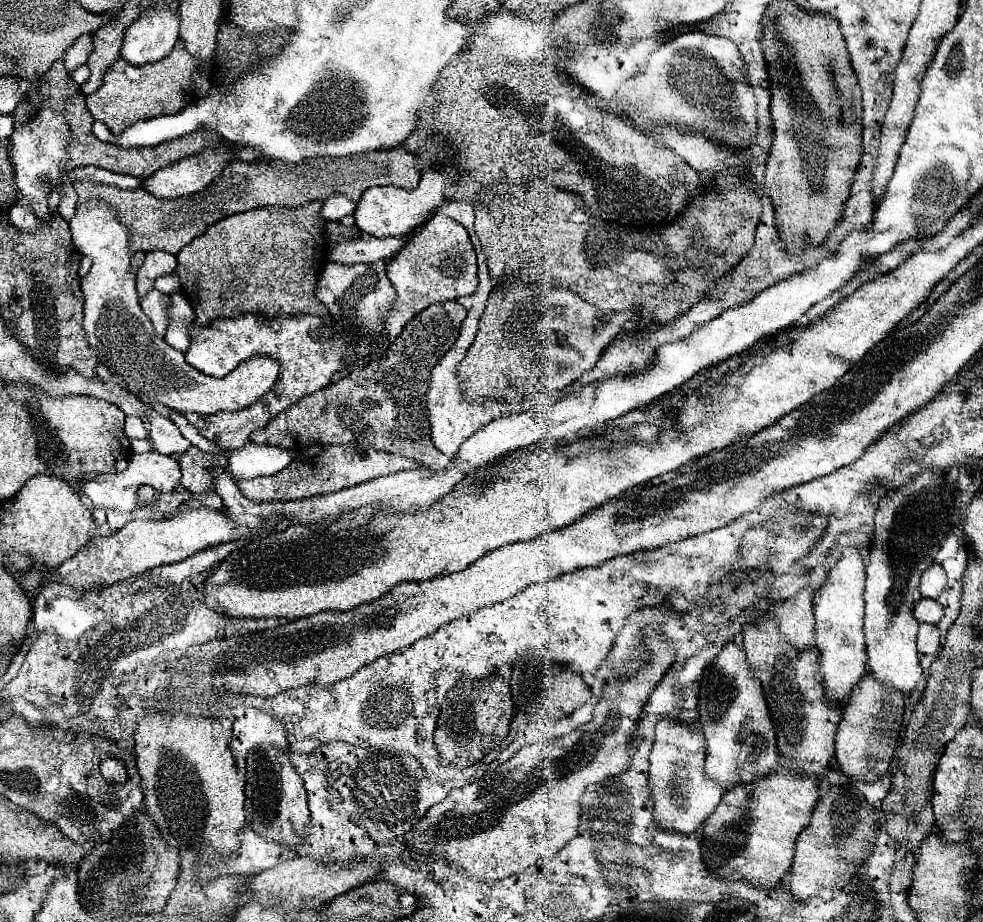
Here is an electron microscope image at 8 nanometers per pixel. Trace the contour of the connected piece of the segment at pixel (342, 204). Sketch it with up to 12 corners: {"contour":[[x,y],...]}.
{"contour":[[334,194],[324,202],[322,216],[340,220],[354,214],[356,202]]}

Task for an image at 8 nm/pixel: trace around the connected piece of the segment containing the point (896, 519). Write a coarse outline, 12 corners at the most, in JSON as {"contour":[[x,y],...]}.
{"contour":[[928,468],[878,504],[866,564],[868,670],[922,678],[914,604],[960,524],[962,492]]}

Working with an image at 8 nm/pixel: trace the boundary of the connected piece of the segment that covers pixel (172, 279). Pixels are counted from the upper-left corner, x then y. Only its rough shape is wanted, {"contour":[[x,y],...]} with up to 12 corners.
{"contour":[[176,274],[160,276],[154,288],[164,294],[180,292]]}

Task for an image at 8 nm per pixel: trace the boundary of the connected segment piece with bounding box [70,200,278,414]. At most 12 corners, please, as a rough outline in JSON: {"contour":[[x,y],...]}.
{"contour":[[104,200],[78,204],[92,260],[84,330],[146,404],[234,412],[274,386],[268,356],[214,378],[156,336],[136,300],[130,230]]}

